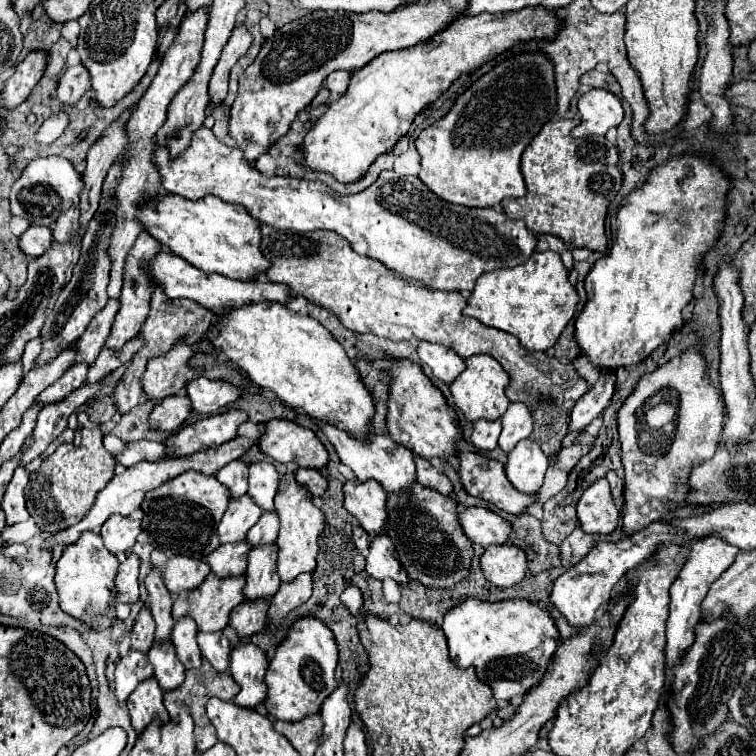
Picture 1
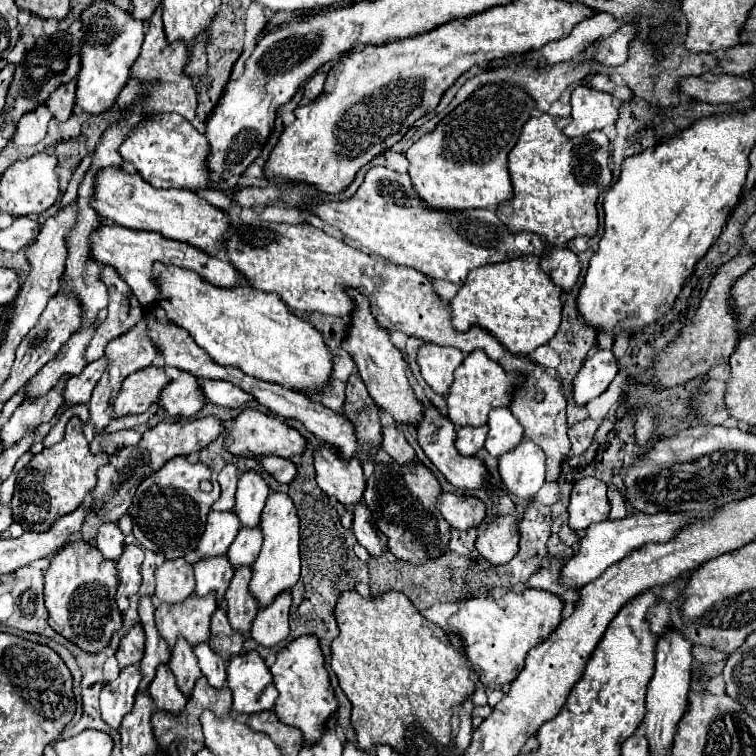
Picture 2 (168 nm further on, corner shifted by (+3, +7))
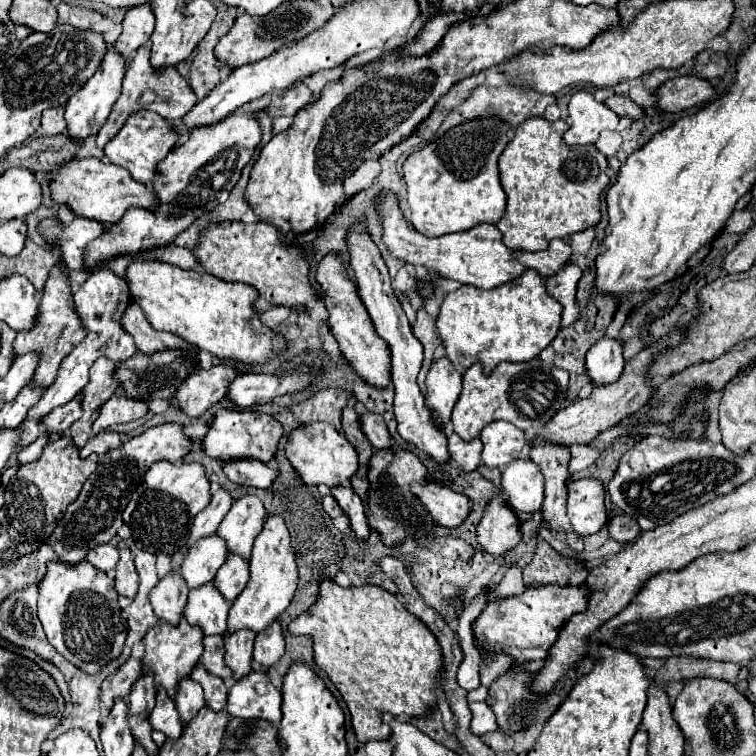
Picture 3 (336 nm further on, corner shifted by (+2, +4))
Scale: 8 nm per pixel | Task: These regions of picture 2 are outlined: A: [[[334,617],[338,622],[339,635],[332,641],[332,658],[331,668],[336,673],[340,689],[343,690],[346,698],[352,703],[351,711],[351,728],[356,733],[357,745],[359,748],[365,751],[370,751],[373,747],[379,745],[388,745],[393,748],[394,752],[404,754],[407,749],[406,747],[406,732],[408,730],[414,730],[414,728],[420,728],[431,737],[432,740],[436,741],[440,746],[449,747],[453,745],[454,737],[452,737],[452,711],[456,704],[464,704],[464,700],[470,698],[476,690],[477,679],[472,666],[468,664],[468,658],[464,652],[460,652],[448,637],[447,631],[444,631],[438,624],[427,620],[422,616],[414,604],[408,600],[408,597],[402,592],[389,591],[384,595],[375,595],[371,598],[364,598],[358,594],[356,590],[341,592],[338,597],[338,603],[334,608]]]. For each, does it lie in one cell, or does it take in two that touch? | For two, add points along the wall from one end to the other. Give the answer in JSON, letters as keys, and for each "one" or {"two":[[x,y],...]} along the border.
{"A":"one"}

